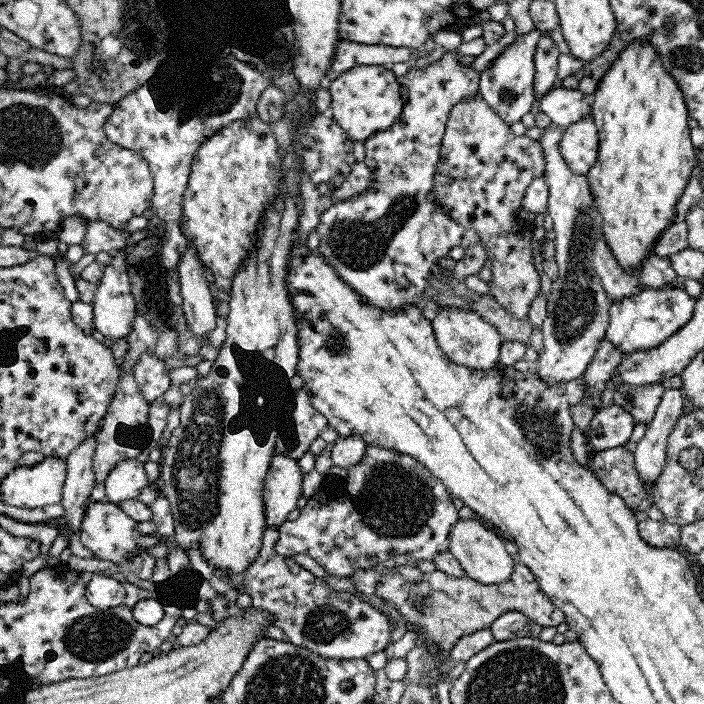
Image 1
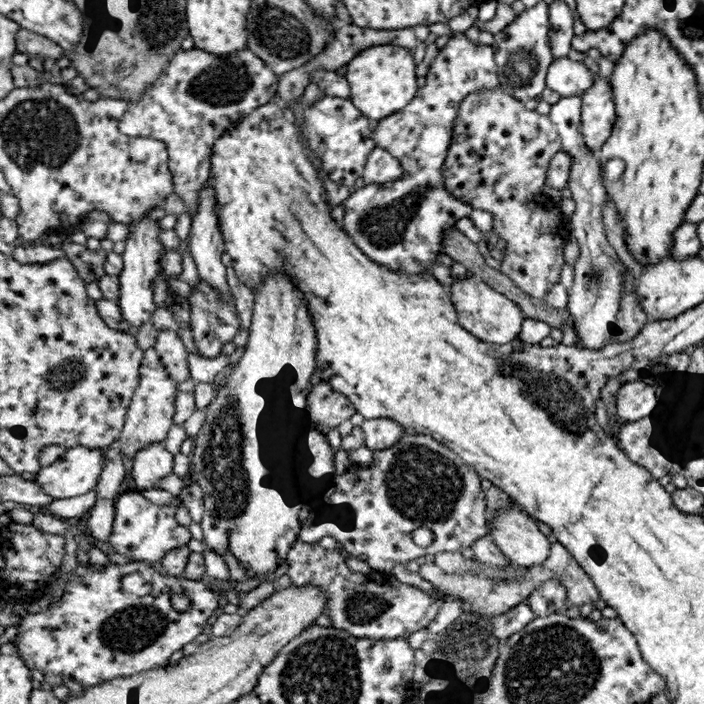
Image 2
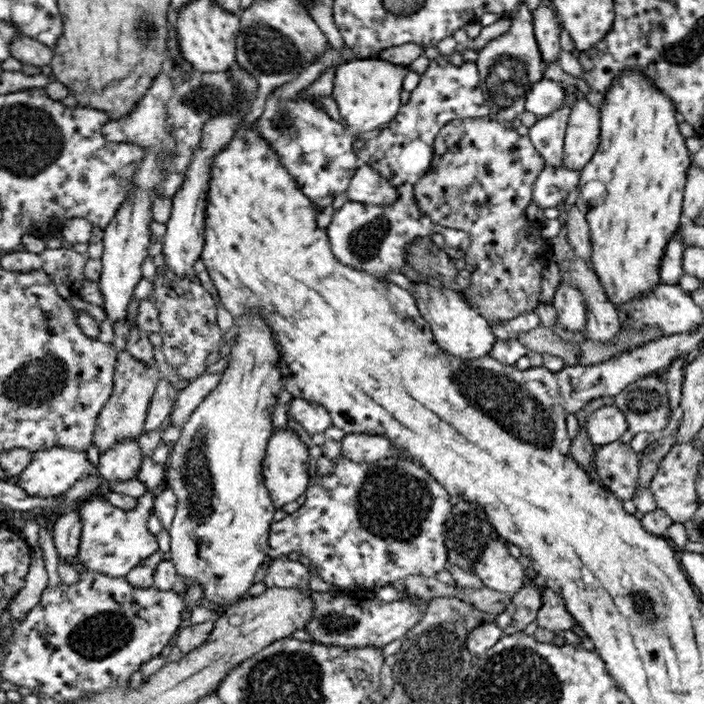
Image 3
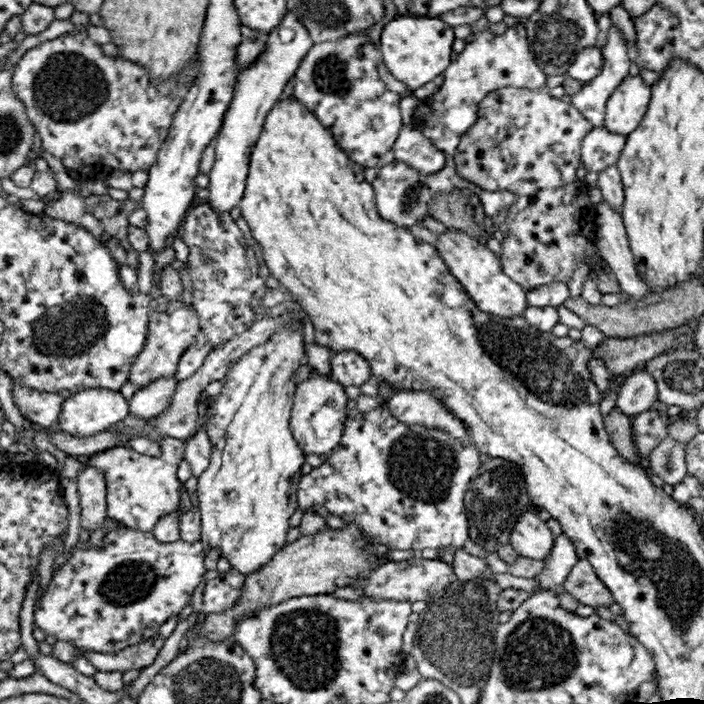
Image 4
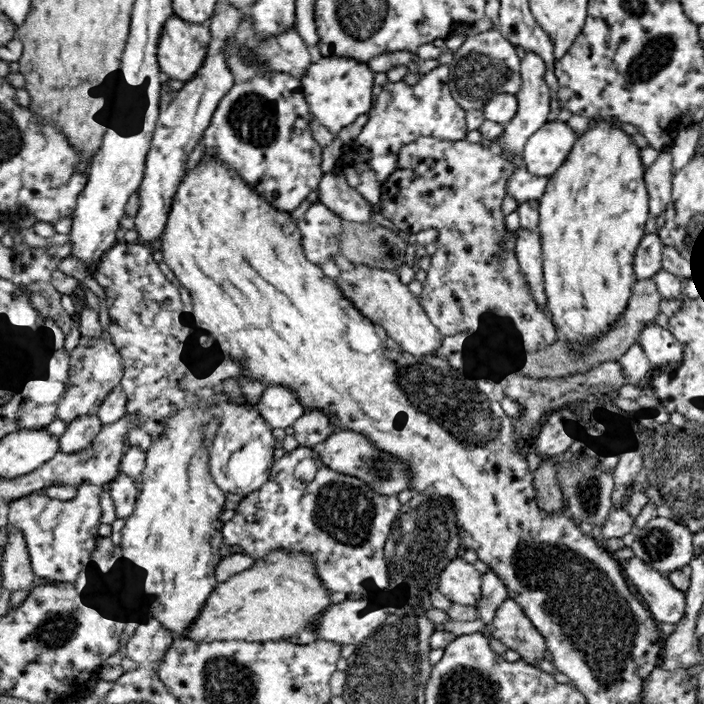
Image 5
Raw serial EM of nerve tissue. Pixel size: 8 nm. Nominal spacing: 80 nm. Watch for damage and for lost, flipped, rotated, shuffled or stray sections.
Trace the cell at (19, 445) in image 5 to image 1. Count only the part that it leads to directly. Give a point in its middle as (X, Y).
(32, 487)

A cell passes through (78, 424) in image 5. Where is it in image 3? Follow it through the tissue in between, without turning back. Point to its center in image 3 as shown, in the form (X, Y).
(124, 462)

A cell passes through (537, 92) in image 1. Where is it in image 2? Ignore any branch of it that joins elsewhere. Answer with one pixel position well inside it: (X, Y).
(561, 34)

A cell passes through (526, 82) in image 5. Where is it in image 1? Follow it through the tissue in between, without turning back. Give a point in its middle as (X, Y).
(576, 321)

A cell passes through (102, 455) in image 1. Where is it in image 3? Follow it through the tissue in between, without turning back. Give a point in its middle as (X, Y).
(124, 417)

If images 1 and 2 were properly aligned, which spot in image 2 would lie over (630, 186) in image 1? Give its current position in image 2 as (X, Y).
(648, 159)

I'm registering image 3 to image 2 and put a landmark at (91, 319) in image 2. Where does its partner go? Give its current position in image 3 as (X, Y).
(68, 325)

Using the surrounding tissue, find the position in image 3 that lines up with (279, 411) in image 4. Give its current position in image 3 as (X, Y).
(247, 457)

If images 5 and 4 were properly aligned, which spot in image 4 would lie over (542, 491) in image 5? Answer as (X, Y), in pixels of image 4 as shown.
(617, 449)

